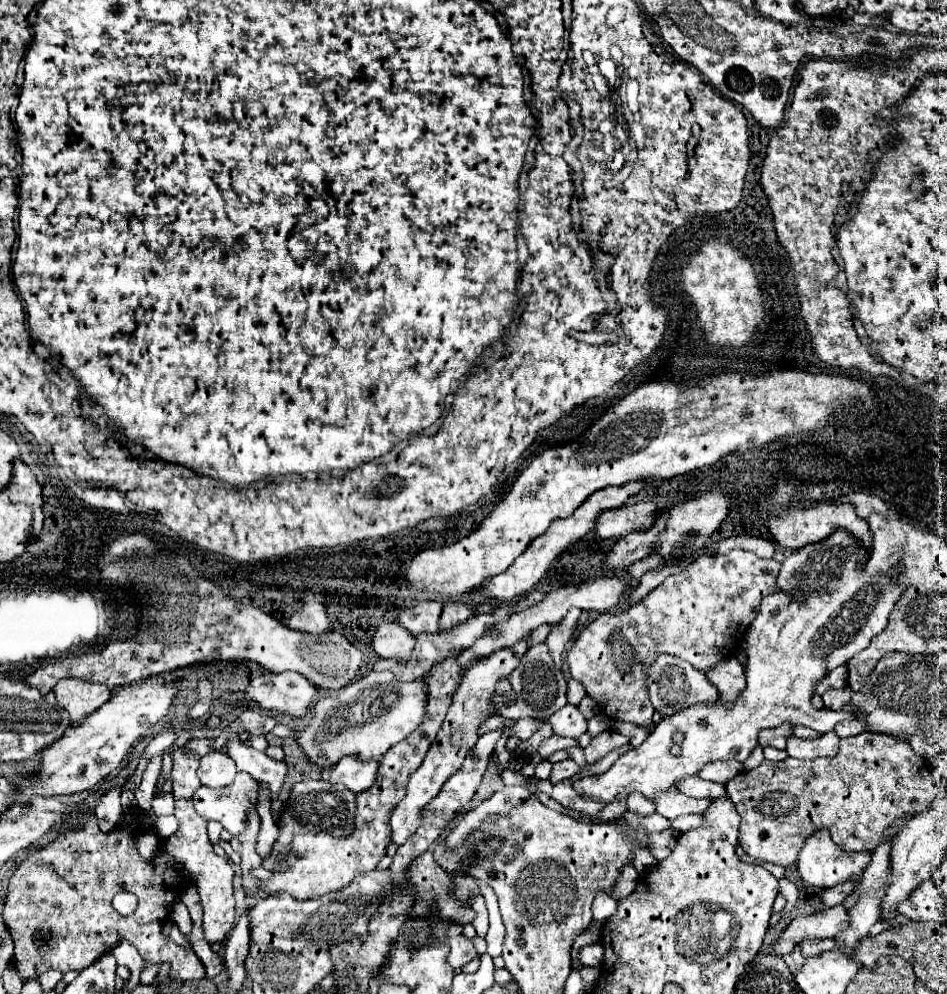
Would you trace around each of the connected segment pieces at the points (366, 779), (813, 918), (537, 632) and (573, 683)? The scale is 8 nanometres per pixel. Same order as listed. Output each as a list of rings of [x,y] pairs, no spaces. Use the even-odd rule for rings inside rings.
[[[344,757],[336,767],[332,767],[328,781],[342,783],[346,785],[348,791],[360,793],[372,787],[376,769],[378,769],[378,759],[376,761],[356,761],[356,759]]]
[[[836,905],[818,915],[794,915],[778,939],[770,943],[776,955],[786,955],[804,937],[834,937],[838,931],[848,927],[848,915],[842,905]]]
[[[544,624],[535,629],[530,633],[530,643],[528,643],[528,647],[532,647],[538,643],[543,643],[547,639],[550,633],[550,624]]]
[[[566,675],[566,679],[568,679],[568,703],[570,703],[570,705],[578,705],[578,703],[582,701],[582,697],[586,695],[586,691],[584,691],[584,687],[582,687],[576,679],[572,679],[570,675]]]

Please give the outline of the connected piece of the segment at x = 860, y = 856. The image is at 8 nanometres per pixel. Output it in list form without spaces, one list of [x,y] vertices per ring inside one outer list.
[[[820,829],[814,835],[810,835],[810,839],[806,839],[806,843],[802,845],[800,855],[798,855],[798,871],[800,871],[802,879],[812,887],[822,887],[822,889],[834,887],[838,883],[848,881],[850,877],[862,875],[862,871],[866,869],[868,863],[870,863],[868,851],[862,851],[862,853],[842,851],[842,847],[838,847],[832,841],[832,837],[830,837],[830,833],[826,829]]]

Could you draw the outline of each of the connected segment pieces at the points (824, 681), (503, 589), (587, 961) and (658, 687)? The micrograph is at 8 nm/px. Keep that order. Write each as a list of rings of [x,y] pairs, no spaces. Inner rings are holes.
[[[846,665],[836,667],[836,669],[832,669],[826,677],[822,677],[822,679],[816,683],[814,693],[816,693],[816,695],[822,695],[822,691],[826,691],[826,689],[840,689],[840,687],[846,687]]]
[[[630,481],[630,483],[622,485],[622,487],[604,487],[604,491],[596,491],[594,495],[590,495],[572,515],[568,515],[568,517],[564,517],[564,519],[554,519],[554,521],[550,523],[548,531],[546,531],[544,535],[536,537],[536,539],[526,547],[526,551],[524,551],[520,557],[516,557],[516,561],[514,561],[502,575],[496,575],[494,579],[488,579],[486,583],[482,583],[484,593],[490,595],[490,597],[494,597],[494,599],[498,599],[498,601],[502,601],[502,603],[508,603],[508,601],[512,601],[514,597],[518,597],[518,595],[522,595],[522,593],[534,589],[536,583],[538,583],[538,581],[544,577],[544,573],[548,571],[550,563],[552,563],[564,549],[568,549],[572,543],[580,541],[582,537],[586,537],[586,535],[590,533],[590,529],[594,527],[594,519],[598,517],[600,511],[612,509],[612,507],[622,507],[622,505],[626,503],[626,499],[632,497],[632,495],[636,495],[638,491],[642,491],[644,485],[646,485],[646,481]]]
[[[601,943],[588,945],[579,950],[579,960],[584,966],[600,968],[604,964],[604,952]]]
[[[660,653],[658,659],[648,667],[646,685],[654,709],[662,711],[664,715],[674,715],[686,707],[692,707],[694,703],[702,703],[702,701],[710,703],[718,699],[718,689],[714,687],[714,683],[706,679],[702,671],[696,671],[688,661],[670,653]]]

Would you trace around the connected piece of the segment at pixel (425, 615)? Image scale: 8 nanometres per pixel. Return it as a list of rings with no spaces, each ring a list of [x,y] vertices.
[[[420,601],[412,607],[398,607],[398,621],[412,631],[418,633],[438,633],[438,617],[442,611],[440,601]]]

